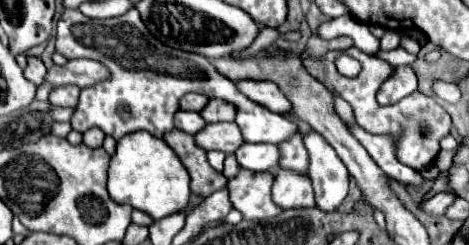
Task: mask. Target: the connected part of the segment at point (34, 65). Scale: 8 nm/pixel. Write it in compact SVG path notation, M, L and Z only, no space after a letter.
M29 57L29 65L25 69L25 77L39 87L45 81L45 73L47 73L47 69L45 69L43 61L37 59L37 57Z

